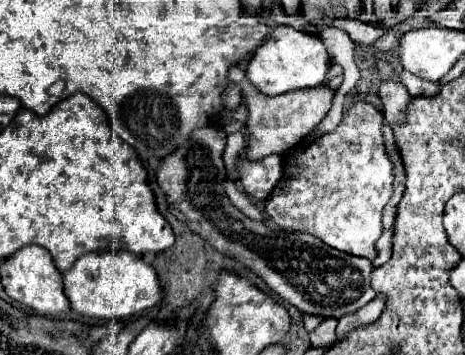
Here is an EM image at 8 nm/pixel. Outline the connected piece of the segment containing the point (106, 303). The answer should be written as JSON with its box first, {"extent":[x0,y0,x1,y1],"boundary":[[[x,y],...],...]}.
{"extent":[64,251,164,319],"boundary":[[[126,251],[86,253],[64,273],[64,291],[76,313],[94,319],[134,317],[146,309],[160,307],[164,301],[164,291],[154,267]]]}

